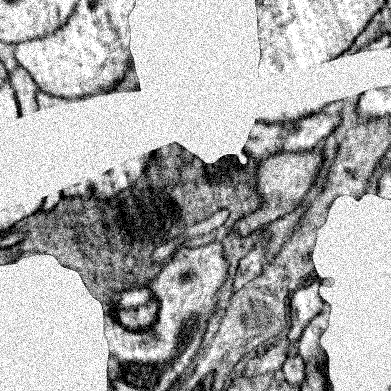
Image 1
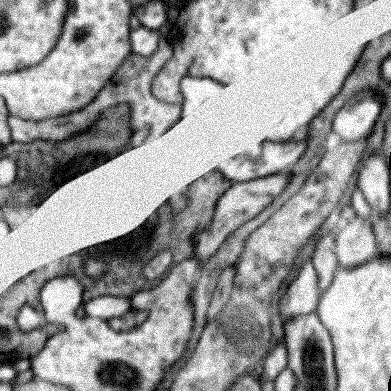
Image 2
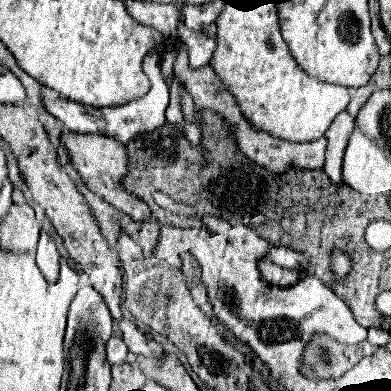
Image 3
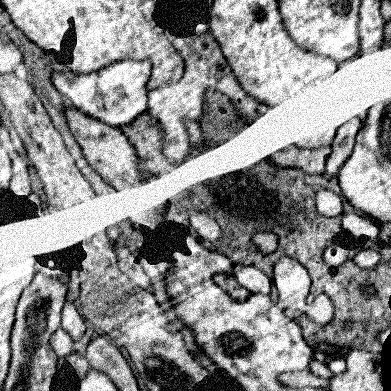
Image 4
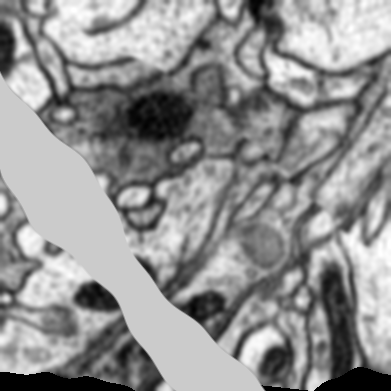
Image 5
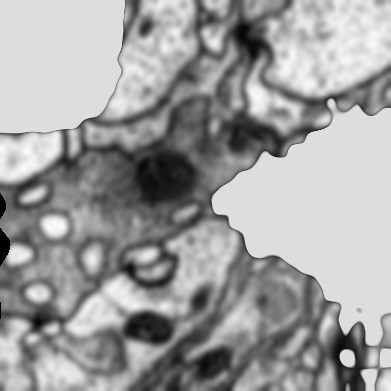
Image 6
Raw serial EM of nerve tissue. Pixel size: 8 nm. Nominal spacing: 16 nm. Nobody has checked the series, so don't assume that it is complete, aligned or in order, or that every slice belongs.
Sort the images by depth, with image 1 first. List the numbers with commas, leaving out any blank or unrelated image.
1, 3, 6, 5, 2, 4

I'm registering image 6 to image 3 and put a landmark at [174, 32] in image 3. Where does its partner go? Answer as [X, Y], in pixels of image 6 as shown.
[241, 22]

